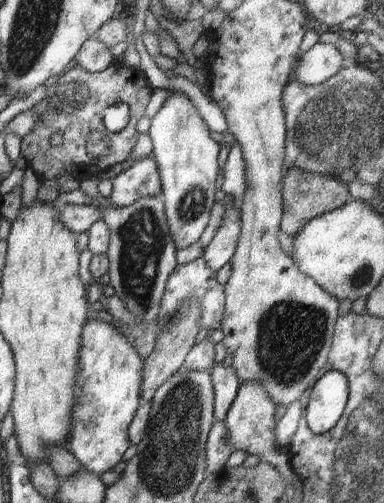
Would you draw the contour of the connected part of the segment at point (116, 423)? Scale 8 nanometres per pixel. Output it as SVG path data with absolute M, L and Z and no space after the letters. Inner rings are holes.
M105 315L85 321L80 341L81 346L78 352L80 369L77 371L75 379L74 401L72 402L71 424L66 448L82 464L83 469L99 476L107 470L112 470L120 460L123 460L125 450L131 446L128 426L143 401L140 386L144 362L137 349L127 341L125 335L110 324Z

